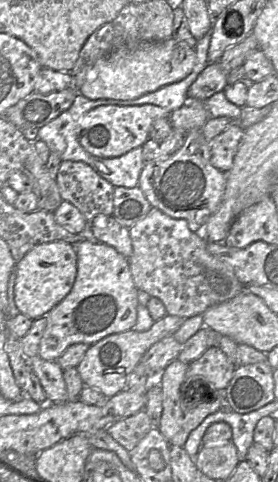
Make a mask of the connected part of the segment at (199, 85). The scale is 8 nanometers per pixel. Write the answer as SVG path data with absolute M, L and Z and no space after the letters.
M218 61L209 63L190 86L188 99L206 101L215 93L224 91L228 86L228 73Z

